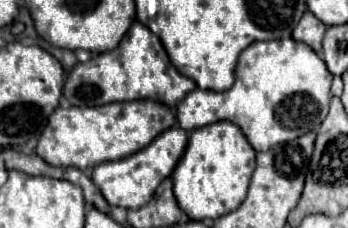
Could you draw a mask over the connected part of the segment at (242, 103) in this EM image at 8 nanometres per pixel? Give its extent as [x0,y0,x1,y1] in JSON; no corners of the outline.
[177,40,331,152]

